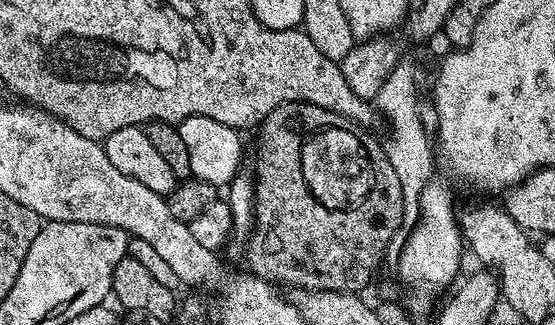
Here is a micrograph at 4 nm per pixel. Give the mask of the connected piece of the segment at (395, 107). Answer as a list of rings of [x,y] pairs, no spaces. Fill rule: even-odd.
[[[401,61],[386,77],[382,89],[378,89],[374,100],[374,107],[377,112],[388,122],[392,130],[386,150],[388,153],[388,166],[394,173],[398,173],[398,181],[402,187],[403,197],[403,221],[401,230],[409,232],[416,226],[419,218],[421,191],[428,186],[432,175],[432,155],[434,159],[434,147],[430,137],[423,132],[424,127],[416,116],[416,71],[407,61]],[[428,139],[429,143],[428,144]],[[432,146],[432,147],[431,147]],[[432,175],[432,176],[431,176]]]

